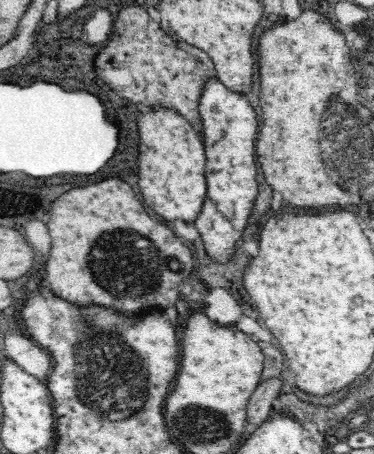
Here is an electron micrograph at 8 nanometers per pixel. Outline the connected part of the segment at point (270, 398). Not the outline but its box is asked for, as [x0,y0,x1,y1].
[245,378,281,426]

